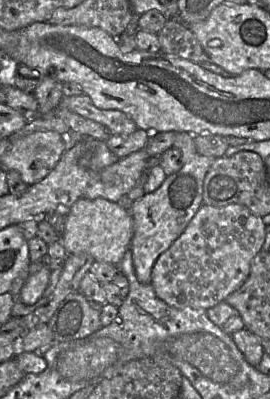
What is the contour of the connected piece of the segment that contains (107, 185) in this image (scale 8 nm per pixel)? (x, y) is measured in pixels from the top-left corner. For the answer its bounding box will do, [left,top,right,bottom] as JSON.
[86,149,159,202]

